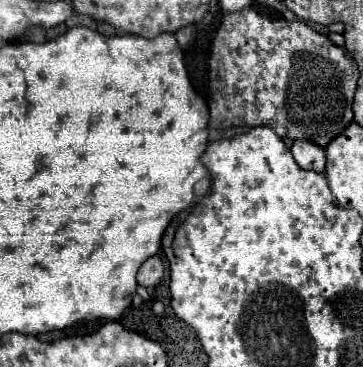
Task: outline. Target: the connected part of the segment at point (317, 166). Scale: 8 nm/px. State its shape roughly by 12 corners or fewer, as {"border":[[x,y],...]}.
{"border":[[295,140],[293,158],[301,168],[325,172],[325,150]]}

